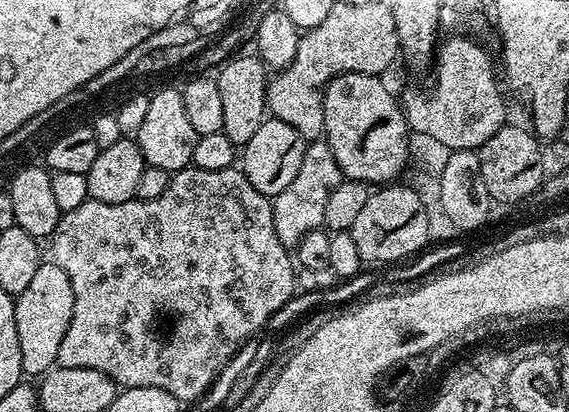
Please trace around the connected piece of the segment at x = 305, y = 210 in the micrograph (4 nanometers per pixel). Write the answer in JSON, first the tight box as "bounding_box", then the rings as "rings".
{"bounding_box":[272,137,343,248],"rings":[[[318,137],[306,142],[303,153],[303,165],[299,165],[299,173],[291,180],[291,185],[283,189],[283,193],[272,196],[275,231],[279,233],[279,241],[287,248],[296,248],[301,239],[324,224],[327,205],[331,201],[333,190],[343,183],[339,165],[335,161],[335,153],[331,153],[331,145],[324,138]]]}

